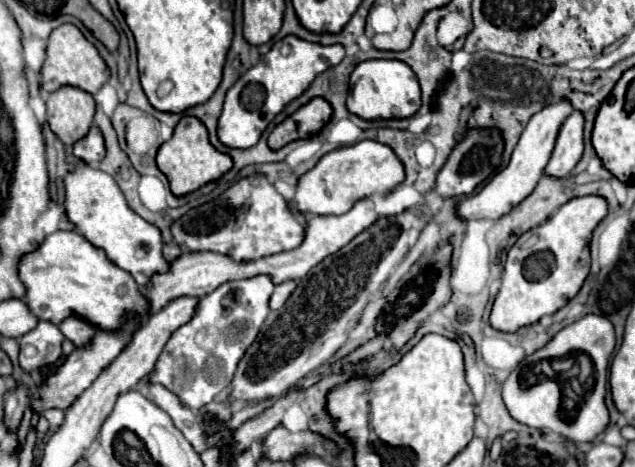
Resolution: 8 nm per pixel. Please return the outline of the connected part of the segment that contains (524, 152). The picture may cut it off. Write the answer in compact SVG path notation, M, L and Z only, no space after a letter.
M560 99L552 105L546 105L536 115L532 115L528 127L524 129L518 145L510 157L508 167L502 169L500 173L496 173L480 193L466 197L458 205L458 215L466 221L470 221L470 219L492 219L492 221L496 221L496 217L502 217L504 213L508 213L508 209L512 209L512 205L518 205L524 197L528 197L528 193L534 191L538 179L544 175L544 167L550 161L558 131L572 111L574 111L572 103L568 99Z

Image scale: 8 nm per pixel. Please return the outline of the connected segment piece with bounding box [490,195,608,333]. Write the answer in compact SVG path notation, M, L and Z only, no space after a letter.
M586 195L586 197L576 197L564 203L546 223L530 229L524 233L510 249L508 261L504 267L502 275L502 285L500 291L494 299L494 307L490 313L490 323L498 331L514 333L524 325L532 325L540 321L544 315L556 313L560 307L564 307L569 300L574 298L580 291L585 279L590 271L590 237L594 227L608 215L608 203L600 195Z

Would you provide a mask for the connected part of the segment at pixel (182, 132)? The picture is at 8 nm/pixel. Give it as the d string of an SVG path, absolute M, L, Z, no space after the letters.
M184 115L178 121L174 135L158 149L156 161L158 161L158 169L168 177L172 193L178 197L202 187L204 183L218 179L226 171L230 171L230 167L232 167L232 157L226 153L220 153L208 141L208 129L204 127L204 123L196 117L190 117L190 115Z

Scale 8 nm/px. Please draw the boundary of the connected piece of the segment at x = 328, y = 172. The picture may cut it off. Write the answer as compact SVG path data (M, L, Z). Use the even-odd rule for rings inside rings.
M364 139L354 145L330 151L318 161L318 165L312 171L304 173L300 177L292 207L300 213L312 215L342 215L348 213L360 199L372 197L376 193L386 195L394 191L394 187L398 187L404 179L404 163L398 159L392 147L380 141Z

